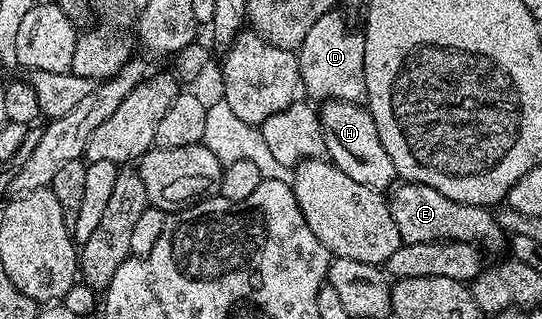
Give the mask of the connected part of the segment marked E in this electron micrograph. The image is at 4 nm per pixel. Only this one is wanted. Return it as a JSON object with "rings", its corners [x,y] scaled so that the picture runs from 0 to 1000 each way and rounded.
{"rings":[[[740,571],[736,580],[725,583],[716,624],[716,652],[727,680],[727,705],[734,705],[740,762],[808,762],[814,755],[876,762],[895,790],[915,787],[928,762],[930,771],[934,762],[934,727],[923,715],[913,671],[902,652],[830,630],[830,618],[815,618],[815,605],[808,605],[808,592],[793,592],[793,580]]]}

